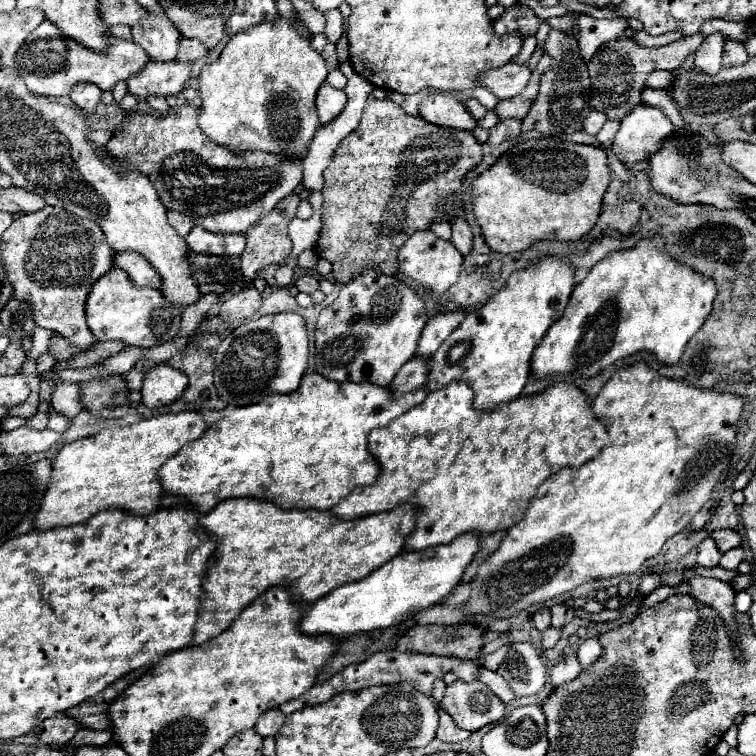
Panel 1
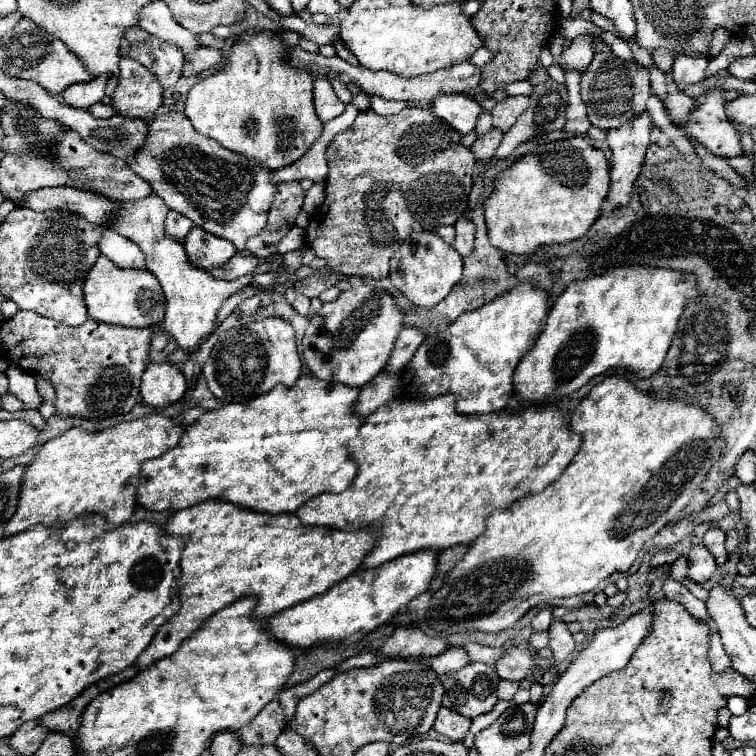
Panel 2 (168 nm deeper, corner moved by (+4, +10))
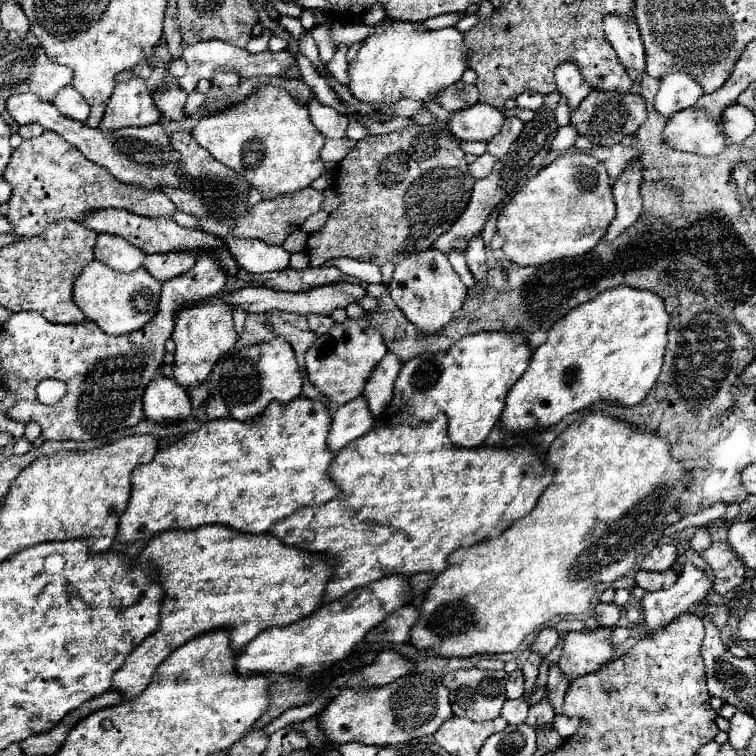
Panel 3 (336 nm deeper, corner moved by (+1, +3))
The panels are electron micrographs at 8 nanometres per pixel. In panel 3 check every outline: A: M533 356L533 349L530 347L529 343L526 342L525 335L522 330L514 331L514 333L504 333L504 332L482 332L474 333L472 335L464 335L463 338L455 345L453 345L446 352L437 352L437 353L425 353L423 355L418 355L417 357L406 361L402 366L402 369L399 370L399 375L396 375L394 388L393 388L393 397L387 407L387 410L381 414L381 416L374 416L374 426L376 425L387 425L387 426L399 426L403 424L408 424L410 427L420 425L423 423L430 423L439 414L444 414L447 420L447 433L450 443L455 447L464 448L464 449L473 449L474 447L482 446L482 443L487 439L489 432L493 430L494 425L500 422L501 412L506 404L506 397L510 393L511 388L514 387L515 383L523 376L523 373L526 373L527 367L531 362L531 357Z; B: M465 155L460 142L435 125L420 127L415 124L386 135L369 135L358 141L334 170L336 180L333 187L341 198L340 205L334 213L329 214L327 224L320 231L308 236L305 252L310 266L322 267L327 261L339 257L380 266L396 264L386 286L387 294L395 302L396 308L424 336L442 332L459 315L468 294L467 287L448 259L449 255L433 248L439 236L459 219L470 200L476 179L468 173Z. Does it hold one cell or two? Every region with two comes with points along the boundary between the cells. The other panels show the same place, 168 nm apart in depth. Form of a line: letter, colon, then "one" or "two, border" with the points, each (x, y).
A: one
B: two, border (432, 248), (414, 252), (396, 264)

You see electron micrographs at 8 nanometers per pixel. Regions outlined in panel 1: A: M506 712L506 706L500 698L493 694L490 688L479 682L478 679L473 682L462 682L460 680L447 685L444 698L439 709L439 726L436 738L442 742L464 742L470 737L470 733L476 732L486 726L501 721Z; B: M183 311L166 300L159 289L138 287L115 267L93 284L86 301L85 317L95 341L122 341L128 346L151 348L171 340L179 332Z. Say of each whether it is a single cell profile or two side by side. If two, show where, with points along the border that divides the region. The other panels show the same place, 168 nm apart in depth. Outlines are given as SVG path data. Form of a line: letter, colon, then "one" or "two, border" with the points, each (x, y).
A: two, border (440, 708), (459, 727), (469, 733)
B: one

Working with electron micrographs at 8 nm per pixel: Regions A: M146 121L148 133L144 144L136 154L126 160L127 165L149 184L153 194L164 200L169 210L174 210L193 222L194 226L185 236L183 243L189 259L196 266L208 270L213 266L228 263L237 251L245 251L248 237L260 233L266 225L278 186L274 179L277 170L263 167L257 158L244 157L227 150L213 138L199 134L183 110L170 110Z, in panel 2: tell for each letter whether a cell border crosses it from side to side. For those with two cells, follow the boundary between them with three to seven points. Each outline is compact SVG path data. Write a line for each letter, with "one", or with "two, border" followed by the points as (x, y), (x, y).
A: two, border (194, 226), (199, 226), (210, 233), (224, 237), (233, 244), (236, 251)

